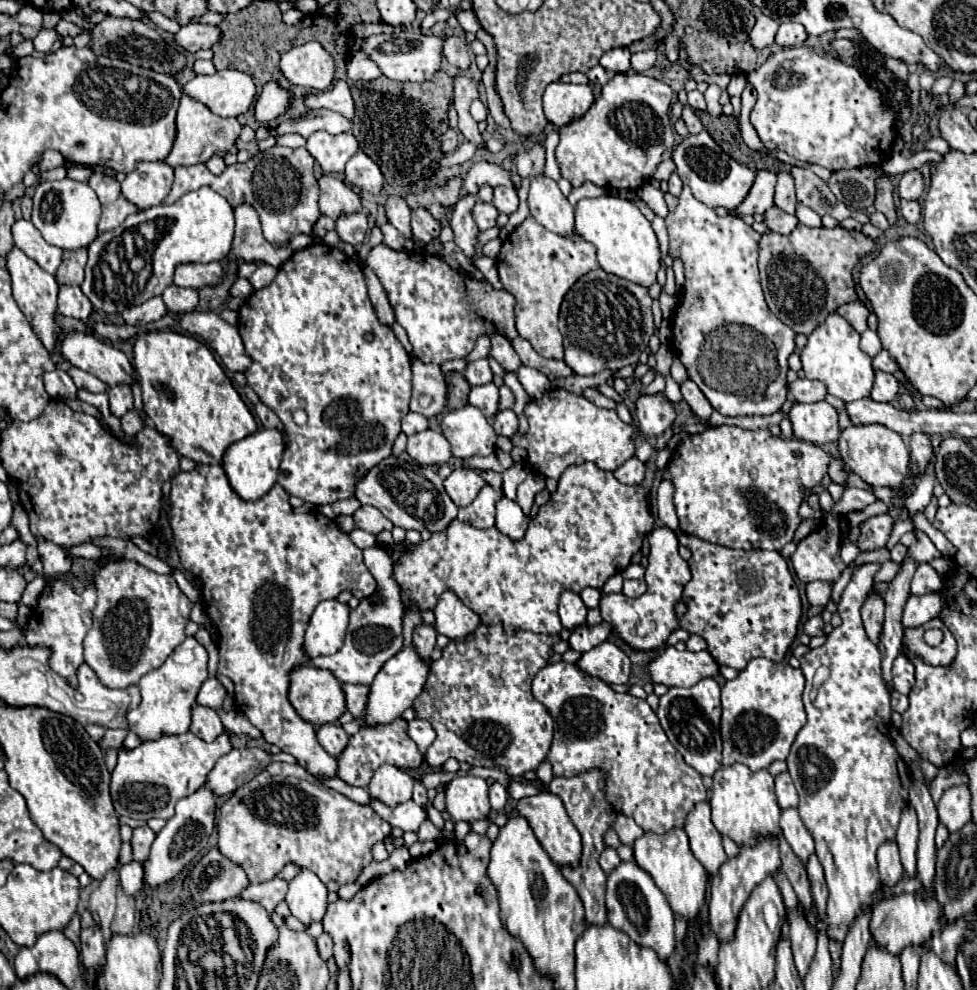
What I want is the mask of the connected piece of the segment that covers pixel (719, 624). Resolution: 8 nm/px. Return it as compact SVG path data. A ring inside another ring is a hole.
M663 480L657 492L657 516L675 532L679 544L691 550L689 568L693 574L683 590L687 612L679 620L679 626L689 634L705 638L707 650L719 666L743 670L757 656L781 662L801 620L801 598L787 560L779 552L733 550L685 534L673 508L671 492L671 484Z

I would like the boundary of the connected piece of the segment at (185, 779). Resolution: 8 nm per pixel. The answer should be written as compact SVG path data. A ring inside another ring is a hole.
M185 732L183 736L163 736L163 740L155 740L151 744L141 742L135 750L121 750L119 762L111 774L111 798L115 812L137 820L169 820L175 814L175 802L201 788L215 762L229 750L231 742L225 732L209 744L195 738L193 732Z

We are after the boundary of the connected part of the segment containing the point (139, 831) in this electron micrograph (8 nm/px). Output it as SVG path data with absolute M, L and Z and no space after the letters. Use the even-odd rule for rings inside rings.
M139 826L133 830L131 846L133 846L133 860L135 862L145 862L149 858L149 850L151 850L155 836L157 834L149 826Z

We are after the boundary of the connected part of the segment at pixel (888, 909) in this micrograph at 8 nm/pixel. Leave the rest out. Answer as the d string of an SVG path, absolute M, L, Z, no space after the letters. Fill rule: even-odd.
M925 888L915 894L899 894L893 898L883 898L871 914L871 934L879 946L889 950L891 954L901 954L905 946L917 946L927 942L931 936L941 934L945 922L943 918L943 906L937 902L933 892L927 892Z

